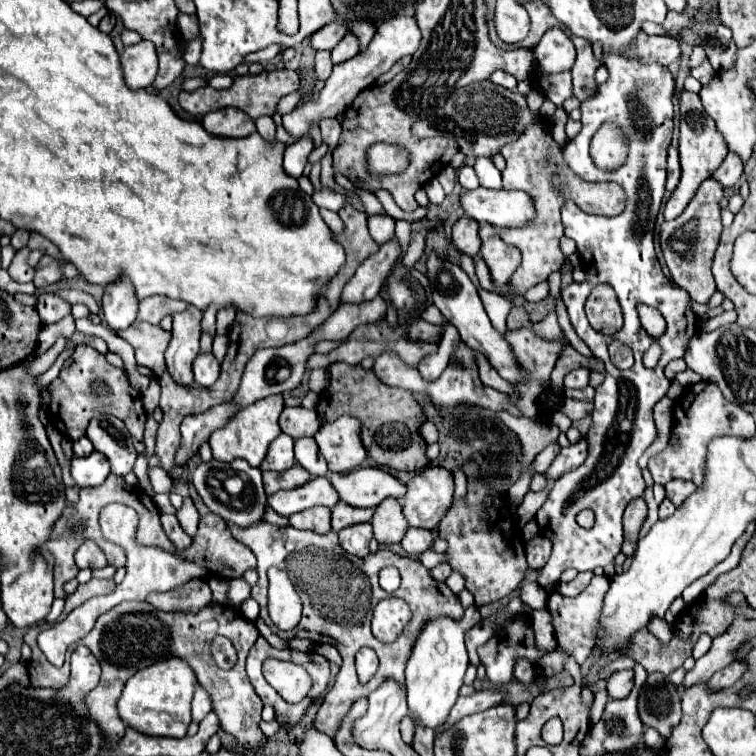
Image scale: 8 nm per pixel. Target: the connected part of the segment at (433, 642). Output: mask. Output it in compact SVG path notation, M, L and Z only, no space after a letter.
M477 607L465 609L461 619L451 617L433 617L425 621L407 661L405 679L407 679L407 705L411 715L415 715L423 725L435 729L445 721L449 709L455 705L459 697L459 689L463 685L463 675L469 667L469 655L465 647L465 633L473 629L481 621Z

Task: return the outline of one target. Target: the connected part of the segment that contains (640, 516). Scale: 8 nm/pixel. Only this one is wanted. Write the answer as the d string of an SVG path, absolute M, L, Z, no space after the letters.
M643 497L633 499L627 509L625 509L625 517L623 517L623 531L625 531L625 541L623 541L623 553L625 555L633 555L635 553L635 541L637 541L637 533L643 525L647 517L647 503Z

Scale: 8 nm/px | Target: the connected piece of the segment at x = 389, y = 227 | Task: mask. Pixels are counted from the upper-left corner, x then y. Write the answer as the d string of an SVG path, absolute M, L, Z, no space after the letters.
M387 213L383 215L371 215L369 217L369 233L377 243L385 243L395 233L395 219Z

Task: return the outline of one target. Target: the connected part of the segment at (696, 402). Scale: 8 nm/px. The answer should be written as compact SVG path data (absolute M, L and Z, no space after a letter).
M695 383L685 389L681 395L681 401L675 403L673 407L673 417L675 417L675 433L679 435L681 449L665 449L663 453L655 455L649 461L649 471L655 479L655 483L665 485L671 479L689 479L697 487L703 485L705 481L705 463L707 463L707 447L711 439L715 437L739 437L739 439L751 439L755 435L755 421L749 413L745 413L741 407L725 401L717 385L711 383Z

